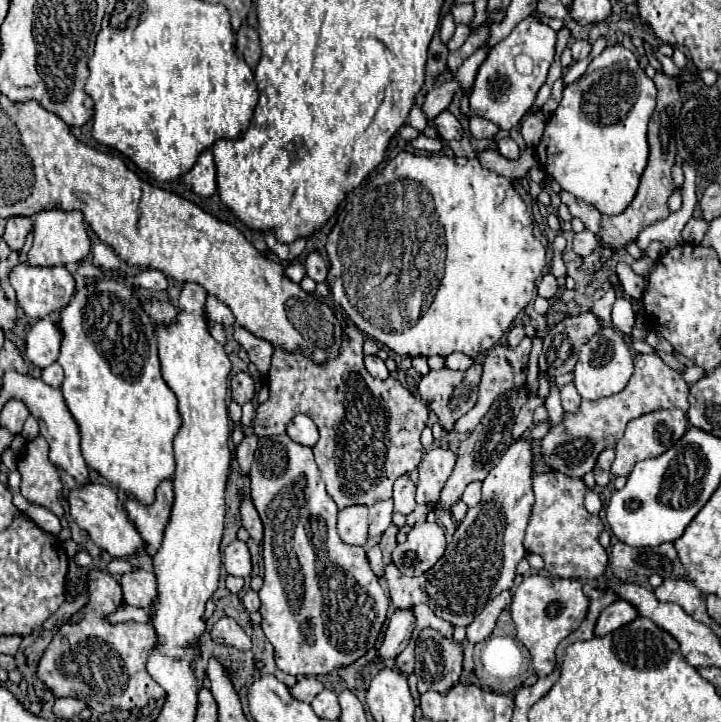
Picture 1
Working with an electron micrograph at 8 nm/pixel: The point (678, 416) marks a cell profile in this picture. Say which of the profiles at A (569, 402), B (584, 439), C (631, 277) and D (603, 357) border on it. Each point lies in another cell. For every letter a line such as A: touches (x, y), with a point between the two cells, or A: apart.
A: apart
B: touches (645, 414)
C: apart
D: apart

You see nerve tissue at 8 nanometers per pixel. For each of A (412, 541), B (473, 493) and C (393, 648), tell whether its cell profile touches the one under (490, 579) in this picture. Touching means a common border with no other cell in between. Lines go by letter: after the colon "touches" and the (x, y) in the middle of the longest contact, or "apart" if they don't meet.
A: touches (437, 560)
B: touches (480, 499)
C: touches (404, 608)

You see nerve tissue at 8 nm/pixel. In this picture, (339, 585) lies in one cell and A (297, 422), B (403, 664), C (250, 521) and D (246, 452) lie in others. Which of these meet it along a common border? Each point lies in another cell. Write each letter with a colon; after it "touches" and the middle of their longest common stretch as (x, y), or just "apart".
A: touches (296, 442)
B: apart
C: touches (259, 517)
D: touches (253, 456)

